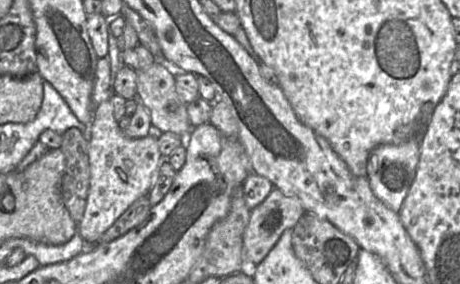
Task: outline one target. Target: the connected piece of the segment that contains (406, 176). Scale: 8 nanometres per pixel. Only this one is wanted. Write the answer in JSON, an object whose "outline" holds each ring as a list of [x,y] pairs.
{"outline":[[[411,138],[398,144],[381,144],[373,149],[367,161],[367,178],[374,195],[398,213],[414,180],[420,157],[420,140]]]}

